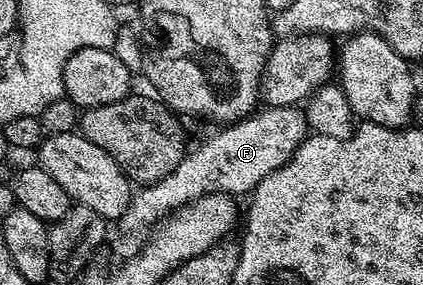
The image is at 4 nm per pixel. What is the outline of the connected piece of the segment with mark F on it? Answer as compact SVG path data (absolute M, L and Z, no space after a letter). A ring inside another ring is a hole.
M299 106L259 108L239 122L232 122L216 130L219 131L212 138L205 139L196 150L194 147L190 152L184 154L181 164L177 164L177 168L173 168L173 172L169 172L169 176L144 185L132 193L131 203L128 204L127 211L124 212L121 219L121 225L123 225L125 233L144 233L143 235L146 235L148 231L158 226L171 211L180 210L183 206L188 206L190 202L206 194L250 195L255 186L261 184L261 180L265 180L265 176L269 176L269 172L280 170L290 160L293 152L297 150L300 144L303 143L303 139L308 137L309 134L307 115Z

